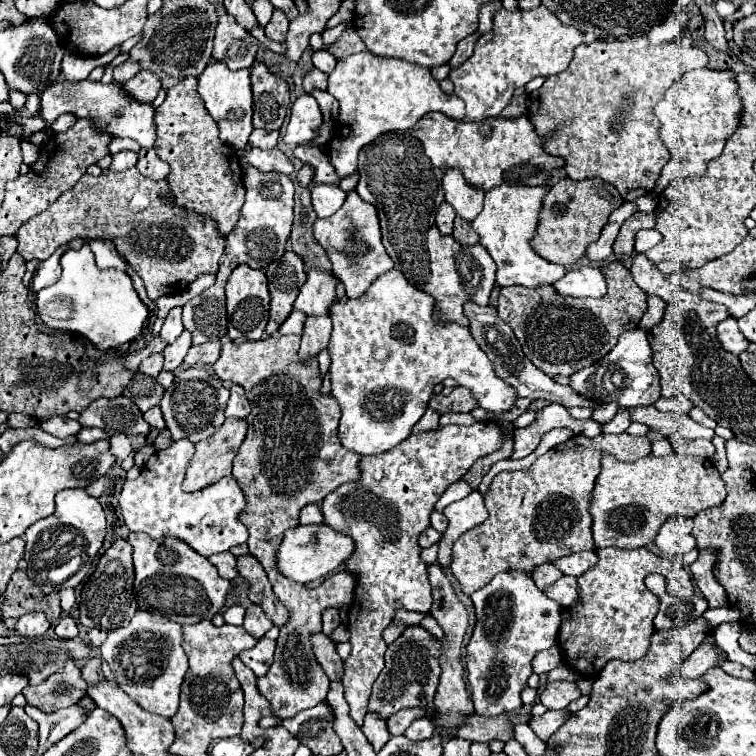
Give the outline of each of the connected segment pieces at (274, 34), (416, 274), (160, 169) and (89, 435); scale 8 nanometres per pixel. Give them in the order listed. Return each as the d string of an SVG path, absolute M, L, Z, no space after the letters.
M275 9L271 21L265 25L265 35L271 37L273 41L283 43L283 41L285 41L287 27L289 27L289 19L287 19L287 15L285 15L281 9Z
M427 113L413 129L383 133L359 153L359 185L355 191L377 207L383 245L395 261L395 269L435 299L435 321L453 321L469 327L463 305L467 301L487 305L497 269L479 243L471 247L459 245L435 227L435 211L443 203L443 171L457 167L473 187L483 191L501 183L547 185L555 171L563 169L563 159L545 153L545 141L535 133L533 123L525 115L513 119L457 121L447 119L443 113Z
M141 149L139 151L137 169L141 171L141 175L145 175L149 179L165 179L169 173L169 165L157 157L155 149Z
M81 429L81 431L77 433L77 439L89 443L91 439L109 439L109 435L107 435L107 433L101 433L99 429Z

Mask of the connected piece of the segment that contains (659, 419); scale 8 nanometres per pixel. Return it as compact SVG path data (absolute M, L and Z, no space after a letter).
M653 405L631 409L631 421L639 421L639 423L651 427L651 429L659 429L667 437L671 437L675 433L683 435L686 439L697 439L701 437L713 439L715 437L713 429L699 425L688 414L659 413Z

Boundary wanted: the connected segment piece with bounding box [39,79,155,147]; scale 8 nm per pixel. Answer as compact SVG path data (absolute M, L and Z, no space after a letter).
M59 81L49 85L41 93L41 111L39 117L45 119L47 125L51 125L59 115L73 113L77 117L93 117L97 121L97 127L107 131L113 137L131 137L141 147L153 147L155 143L155 125L153 125L153 107L149 103L141 105L133 101L115 81L109 85L103 83L91 83L91 81Z

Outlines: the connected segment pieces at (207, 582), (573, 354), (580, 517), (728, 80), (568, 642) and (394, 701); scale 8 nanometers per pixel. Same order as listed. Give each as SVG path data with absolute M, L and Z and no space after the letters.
M131 533L127 541L133 547L133 595L139 609L159 611L159 615L167 615L167 619L175 619L175 623L181 625L213 619L213 615L223 609L233 583L219 577L217 567L187 547L187 543L169 537L151 539L143 533Z
M619 259L605 263L603 275L607 279L607 295L603 295L603 299L563 297L555 293L551 285L539 289L519 285L503 287L499 291L497 313L513 329L525 357L537 369L549 377L569 377L605 357L615 347L619 335L639 327L647 309L647 293L637 287L629 273L631 271Z
M601 433L595 439L587 439L583 435L577 435L569 439L563 445L557 445L555 449L541 455L531 469L525 471L501 471L485 495L485 507L489 511L489 517L485 523L477 525L475 529L463 533L457 543L453 545L453 559L451 559L451 571L461 583L461 591L465 595L471 595L473 591L481 589L485 583L489 583L497 573L501 571L523 571L531 575L531 571L543 563L553 563L563 555L571 555L577 551L585 551L595 547L591 537L591 525L593 517L589 513L591 507L591 493L595 477L601 471L601 453L611 453L615 459L633 463L645 455L651 453L651 441L645 435L605 435Z
M697 69L683 75L673 87L665 93L665 97L653 109L655 117L661 121L659 139L669 149L671 157L663 167L655 187L651 193L661 193L673 179L683 179L691 175L705 175L707 163L721 155L725 141L739 127L739 95L735 73L727 71L711 71Z
M603 547L597 549L599 561L591 571L585 571L583 575L577 577L579 581L579 593L581 593L581 603L575 605L573 609L563 609L561 615L561 627L559 627L559 645L565 651L565 663L579 671L583 677L597 677L597 673L603 669L603 665L611 659L623 659L623 661L633 661L645 655L649 647L649 635L655 631L653 619L659 609L659 597L653 595L643 579L649 573L661 573L667 579L667 593L679 599L687 599L693 595L693 581L691 581L691 571L681 565L679 561L671 561L665 557L659 557L647 549L615 549L615 547Z
M421 625L405 627L405 631L385 651L385 669L379 673L377 681L373 683L369 711L375 711L381 715L381 719L387 719L399 709L431 707L441 675L439 651L441 651L441 641L435 639L427 629L423 629Z

